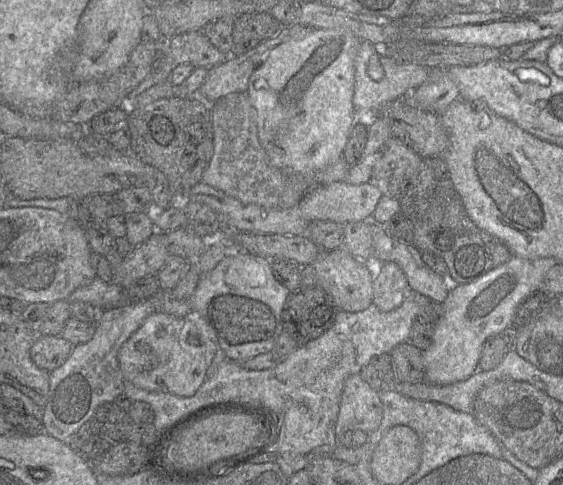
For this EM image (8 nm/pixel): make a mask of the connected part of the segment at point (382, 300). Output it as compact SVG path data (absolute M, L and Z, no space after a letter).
M393 262L371 265L372 301L381 311L398 308L408 294L408 282L402 269Z

